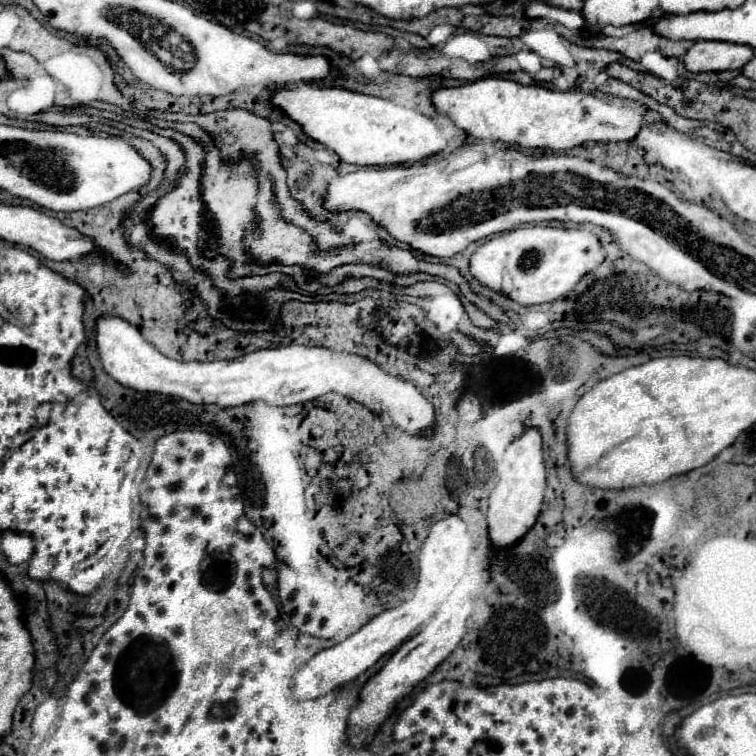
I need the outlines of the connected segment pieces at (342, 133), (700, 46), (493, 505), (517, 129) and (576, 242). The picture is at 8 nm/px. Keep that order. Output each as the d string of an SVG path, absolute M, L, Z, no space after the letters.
M300 84L296 88L278 88L278 92L272 98L272 104L282 108L292 120L296 120L306 136L322 142L326 148L334 150L344 162L360 164L360 166L394 166L404 162L418 162L424 160L440 150L444 150L446 140L442 138L436 124L426 118L424 114L416 110L406 110L402 106L396 106L390 100L350 92L344 88L314 88L310 84Z
M698 40L684 54L684 64L690 72L724 72L740 70L754 56L754 50L744 44Z
M526 428L520 438L516 438L504 452L498 464L498 484L490 494L488 506L488 526L490 540L496 548L504 548L520 540L536 522L540 514L540 504L546 488L546 468L542 458L542 434L538 428Z
M480 78L476 82L458 86L458 88L442 88L434 92L432 102L440 114L448 114L454 124L474 138L480 140L502 140L508 144L518 144L528 150L548 148L548 150L568 150L572 146L584 144L584 142L620 142L620 140L632 140L640 130L640 116L630 112L628 108L620 108L614 104L606 104L600 98L592 94L584 94L580 90L570 92L556 92L546 86L538 84L518 84L514 80L506 78Z
M530 226L508 230L486 240L470 258L470 272L480 282L522 306L554 302L568 294L588 272L598 268L606 258L600 238L582 228L552 228Z

